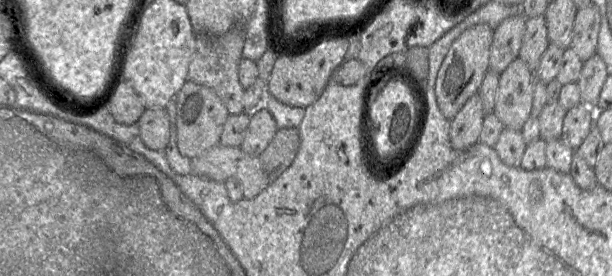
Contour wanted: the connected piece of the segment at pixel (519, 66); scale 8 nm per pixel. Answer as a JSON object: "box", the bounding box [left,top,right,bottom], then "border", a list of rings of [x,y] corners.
{"box":[494,57,535,131],"border":[[[519,57],[499,76],[494,113],[506,128],[521,131],[531,115],[535,72]]]}

